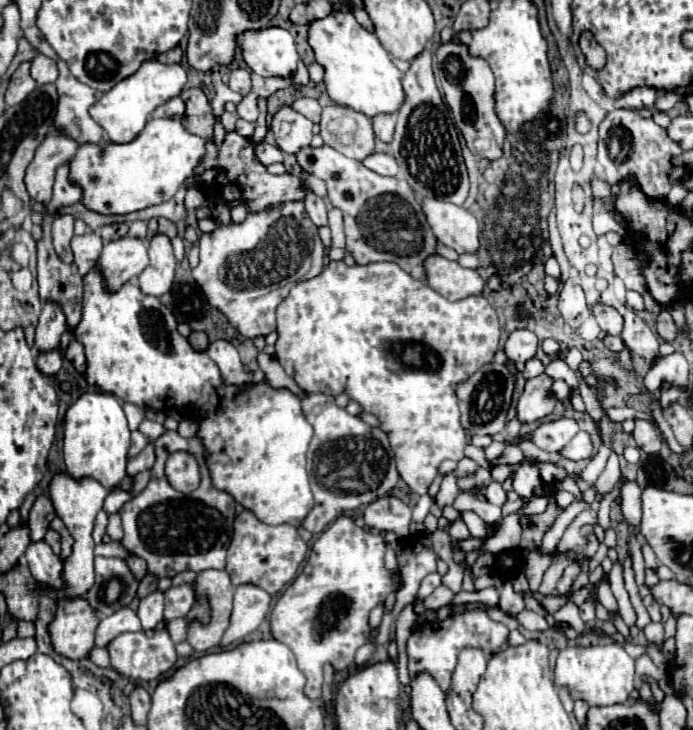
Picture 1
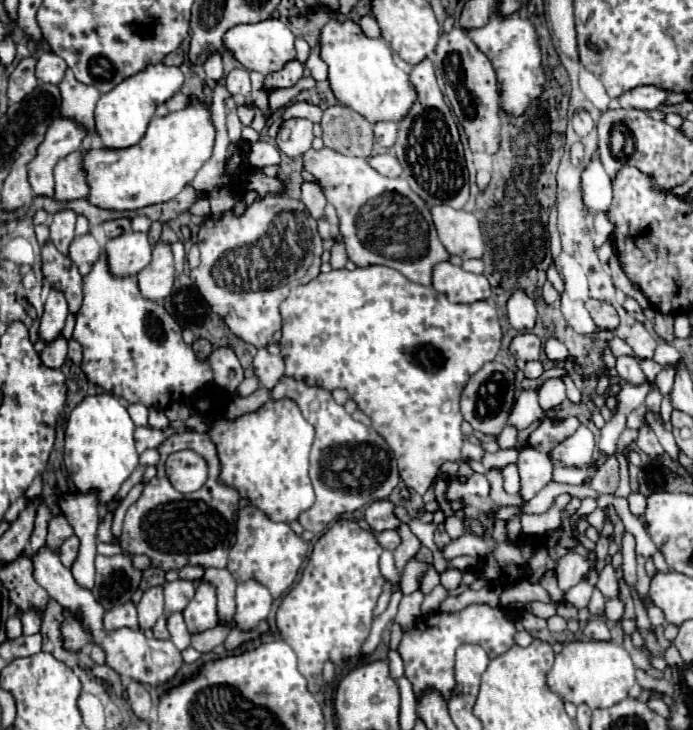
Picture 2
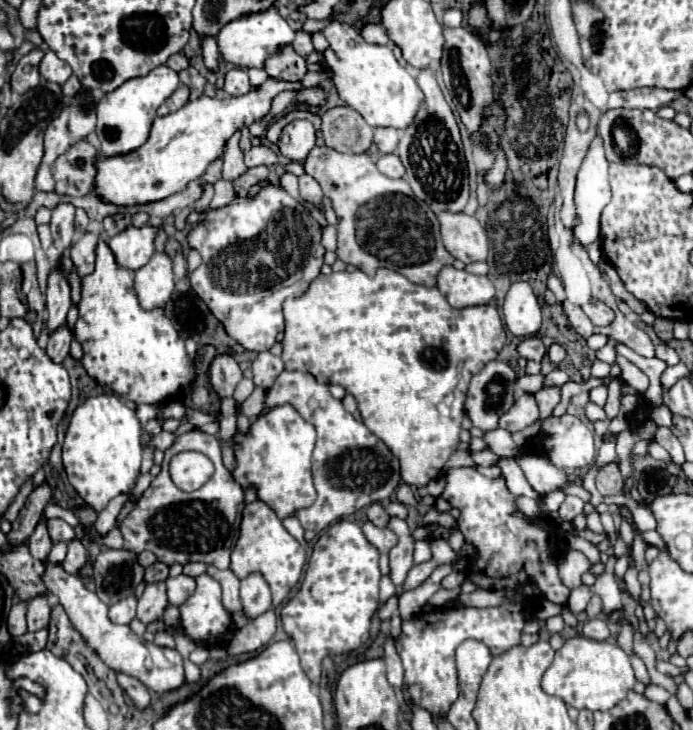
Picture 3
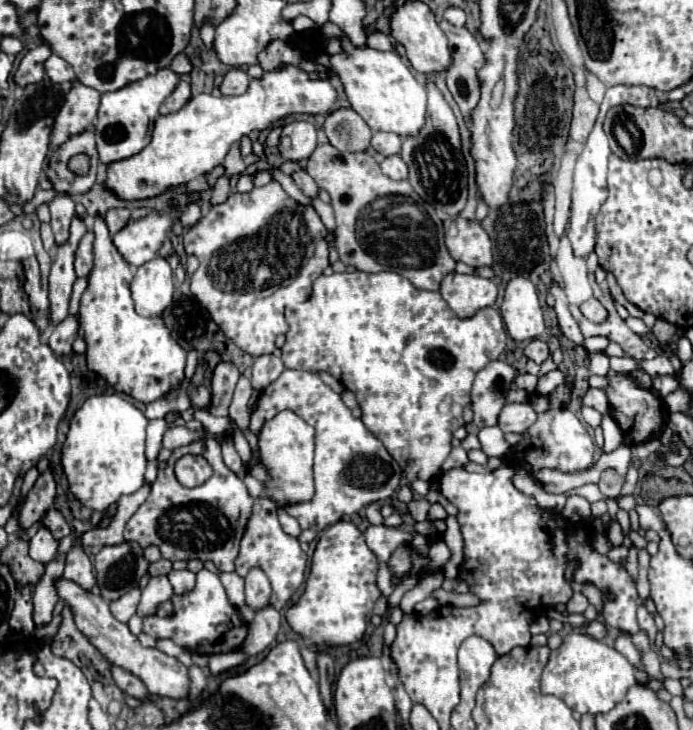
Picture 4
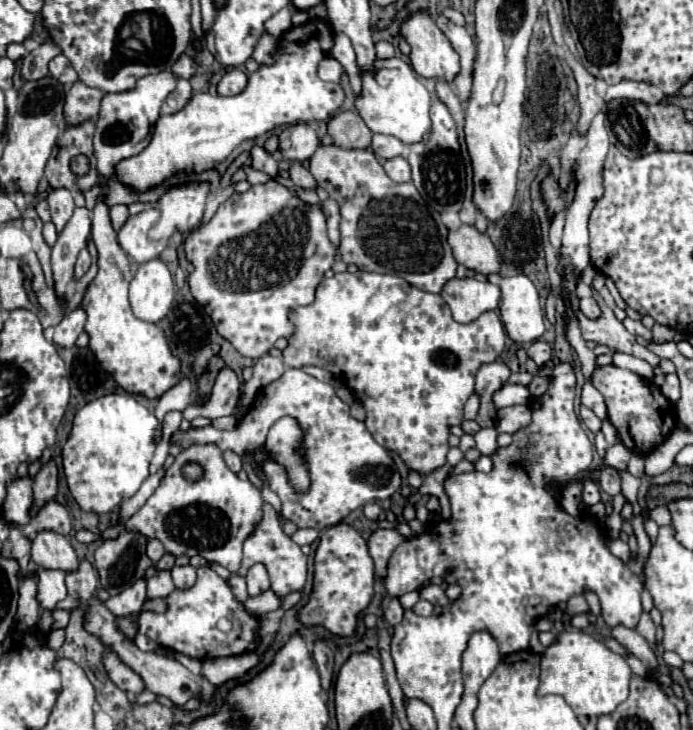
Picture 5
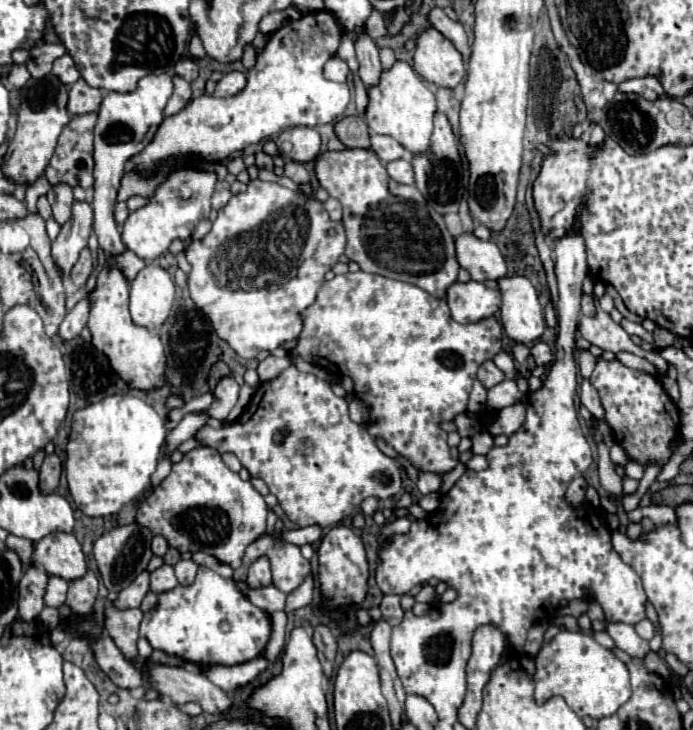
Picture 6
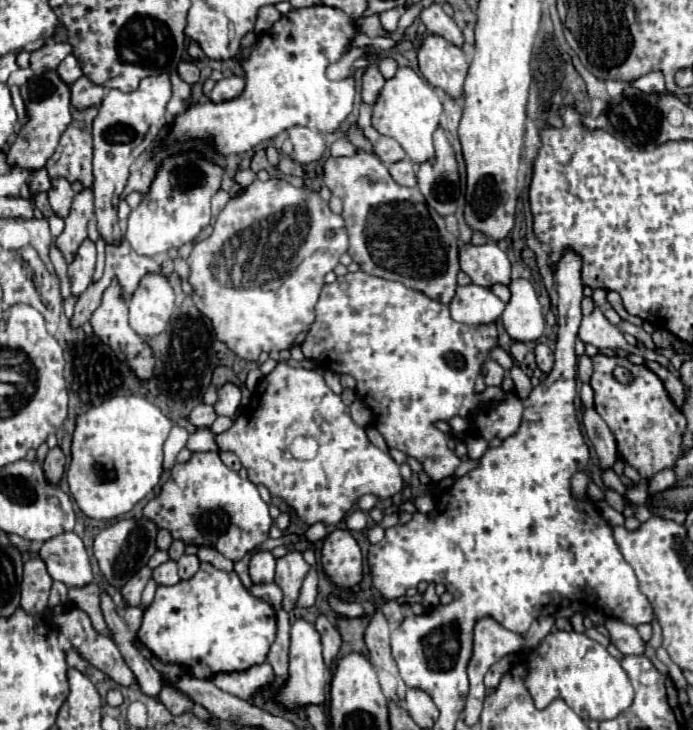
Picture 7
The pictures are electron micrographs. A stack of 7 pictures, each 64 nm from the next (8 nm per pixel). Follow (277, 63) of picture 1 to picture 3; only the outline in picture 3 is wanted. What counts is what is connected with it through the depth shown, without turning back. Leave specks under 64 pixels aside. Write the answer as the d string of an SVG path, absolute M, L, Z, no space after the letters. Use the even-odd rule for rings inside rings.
M272 6L268 12L258 12L256 16L244 16L226 24L218 34L218 48L226 62L242 66L242 68L264 68L264 62L270 56L276 56L282 48L290 46L296 32L288 26L288 22L276 12Z

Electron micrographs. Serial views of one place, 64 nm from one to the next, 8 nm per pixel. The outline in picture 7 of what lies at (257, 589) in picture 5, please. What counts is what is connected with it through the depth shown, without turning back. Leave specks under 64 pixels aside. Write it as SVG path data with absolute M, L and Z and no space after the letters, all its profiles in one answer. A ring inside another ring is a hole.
M258 552L250 562L250 578L254 584L268 584L274 580L276 560L272 552Z

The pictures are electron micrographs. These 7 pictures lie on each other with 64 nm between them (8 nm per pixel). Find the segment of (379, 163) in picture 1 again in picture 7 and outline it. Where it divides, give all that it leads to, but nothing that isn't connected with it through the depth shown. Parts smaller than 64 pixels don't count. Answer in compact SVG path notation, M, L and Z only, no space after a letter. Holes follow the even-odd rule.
M400 160L390 164L390 176L402 186L416 186L416 168L410 160Z

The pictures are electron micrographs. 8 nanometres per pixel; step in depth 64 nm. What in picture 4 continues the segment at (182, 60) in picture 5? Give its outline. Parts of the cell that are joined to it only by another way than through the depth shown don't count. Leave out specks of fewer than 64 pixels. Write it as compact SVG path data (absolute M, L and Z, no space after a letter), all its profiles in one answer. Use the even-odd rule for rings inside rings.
M180 52L180 54L178 54L174 60L172 60L170 68L172 68L176 74L188 74L188 72L192 70L192 64L190 64L188 56L186 56L184 52Z

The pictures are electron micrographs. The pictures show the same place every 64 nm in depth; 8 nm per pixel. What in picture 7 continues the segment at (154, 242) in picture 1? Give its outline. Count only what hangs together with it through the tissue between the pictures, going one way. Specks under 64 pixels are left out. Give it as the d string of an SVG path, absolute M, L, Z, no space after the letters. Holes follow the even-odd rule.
M164 274L142 276L130 298L130 326L142 336L160 334L174 310L174 290Z

